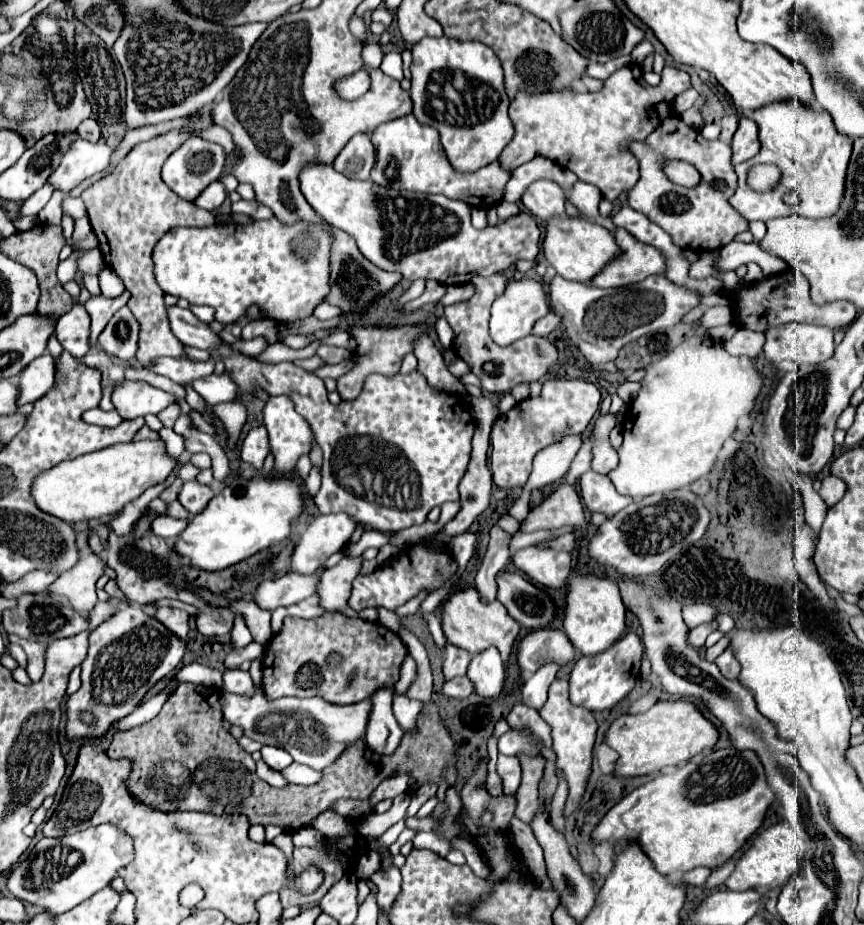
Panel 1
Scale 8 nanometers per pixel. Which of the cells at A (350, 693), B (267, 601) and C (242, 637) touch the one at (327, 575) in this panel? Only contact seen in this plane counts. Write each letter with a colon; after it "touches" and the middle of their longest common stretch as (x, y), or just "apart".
A: touches (343, 613)
B: touches (315, 585)
C: apart

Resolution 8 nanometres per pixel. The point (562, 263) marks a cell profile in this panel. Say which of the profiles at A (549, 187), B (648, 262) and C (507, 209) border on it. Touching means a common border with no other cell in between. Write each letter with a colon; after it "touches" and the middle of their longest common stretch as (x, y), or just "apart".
A: touches (554, 215)
B: touches (610, 260)
C: apart

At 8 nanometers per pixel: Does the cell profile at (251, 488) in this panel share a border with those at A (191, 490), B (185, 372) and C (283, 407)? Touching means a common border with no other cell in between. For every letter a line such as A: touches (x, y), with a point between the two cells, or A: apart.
A: touches (205, 505)
B: apart
C: touches (283, 475)

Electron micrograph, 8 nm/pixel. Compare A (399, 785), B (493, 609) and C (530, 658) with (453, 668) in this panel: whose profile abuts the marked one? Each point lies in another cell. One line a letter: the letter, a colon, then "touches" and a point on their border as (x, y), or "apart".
A: apart
B: touches (461, 648)
C: apart

